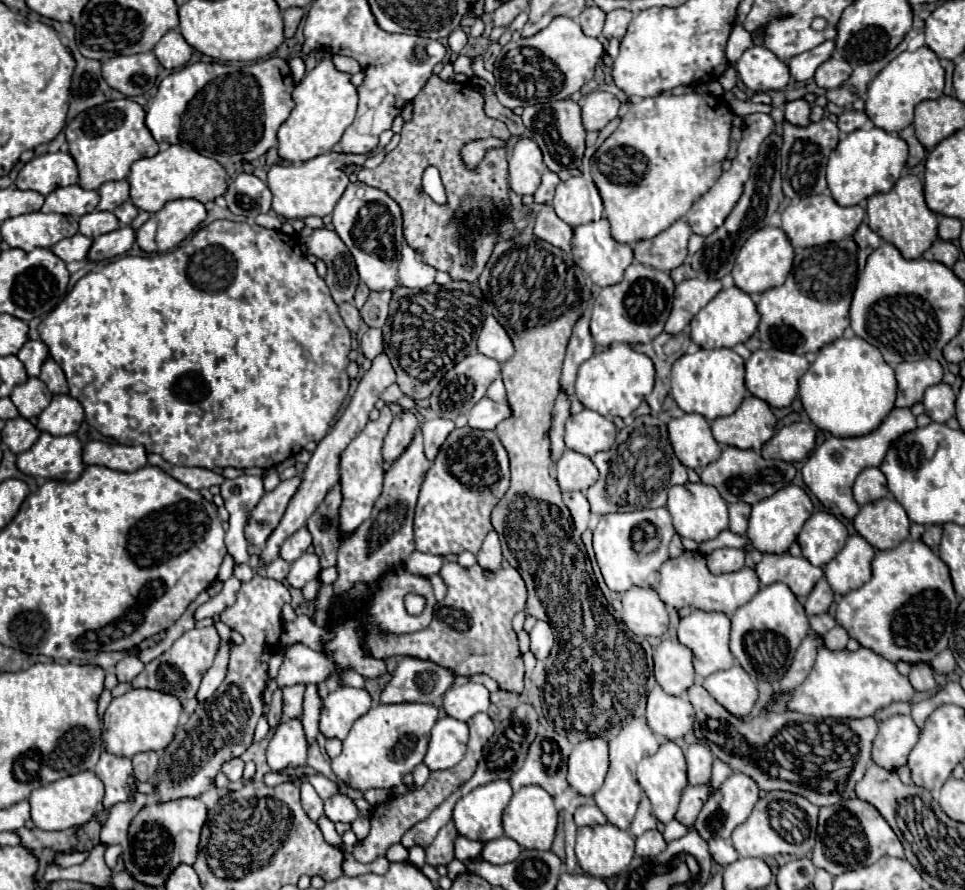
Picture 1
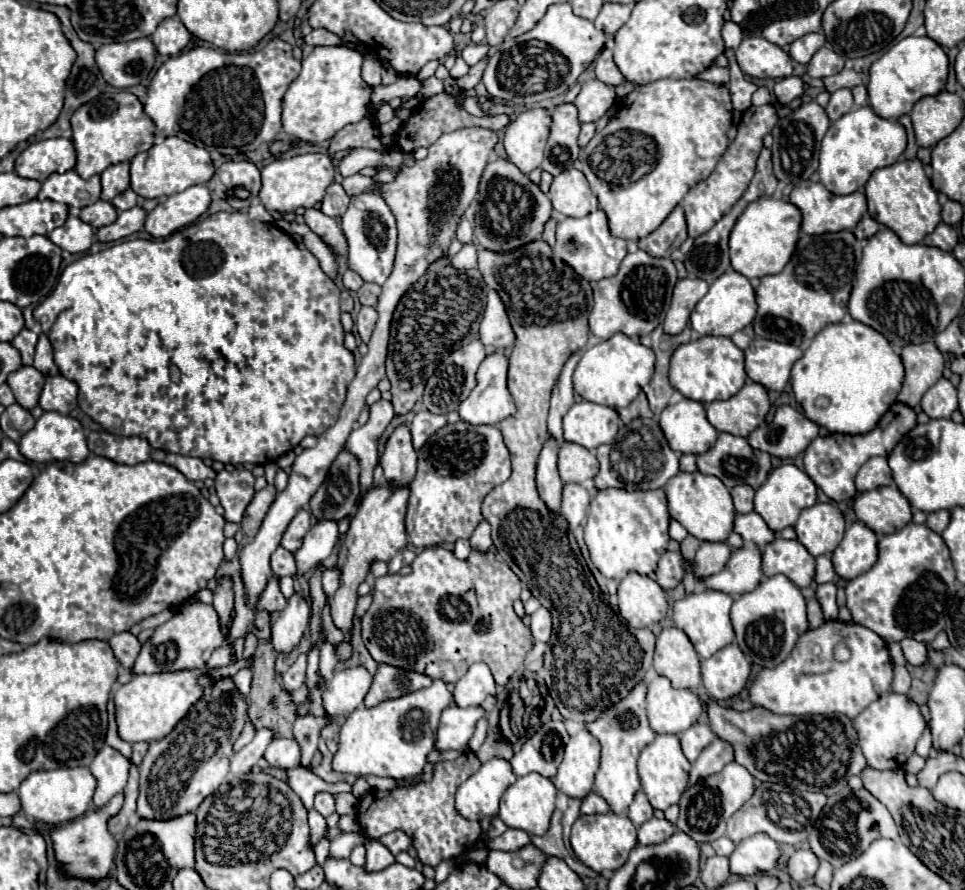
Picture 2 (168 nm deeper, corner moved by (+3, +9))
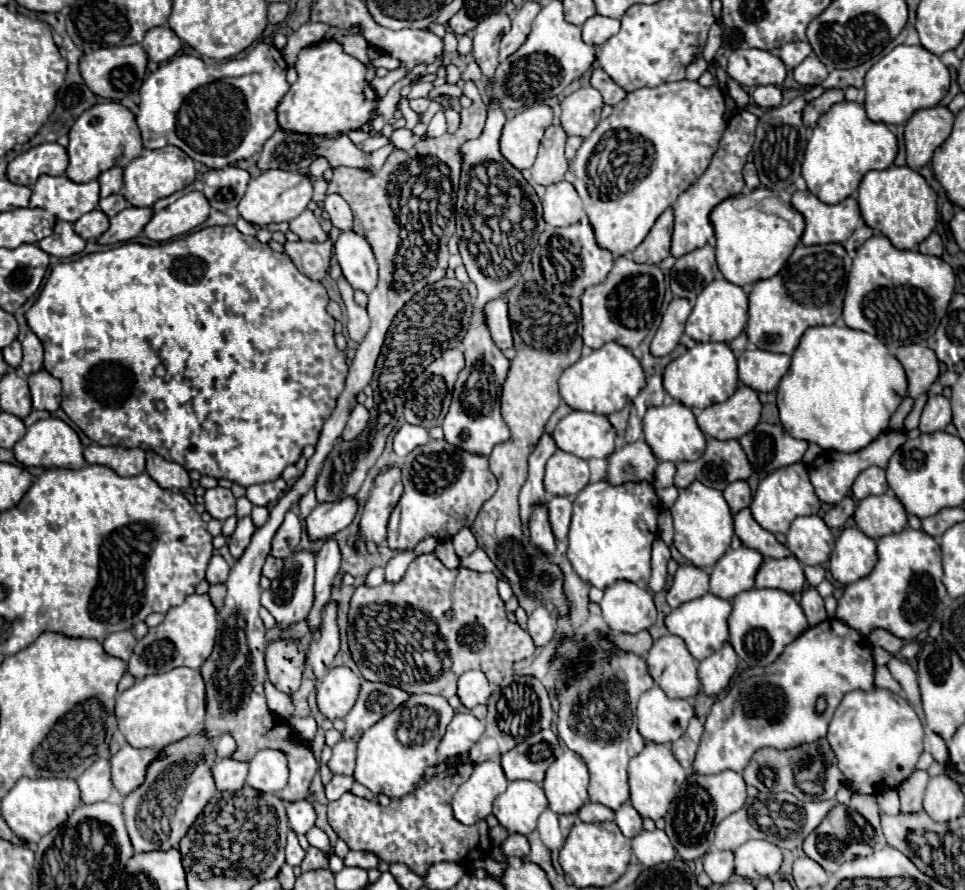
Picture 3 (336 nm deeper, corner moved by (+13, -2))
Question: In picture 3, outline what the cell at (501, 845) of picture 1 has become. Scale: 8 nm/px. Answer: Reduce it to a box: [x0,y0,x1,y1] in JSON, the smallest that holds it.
[502,834,530,858]

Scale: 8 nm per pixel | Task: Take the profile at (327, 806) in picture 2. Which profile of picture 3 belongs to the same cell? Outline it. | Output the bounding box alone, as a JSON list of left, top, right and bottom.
[286,800,316,836]

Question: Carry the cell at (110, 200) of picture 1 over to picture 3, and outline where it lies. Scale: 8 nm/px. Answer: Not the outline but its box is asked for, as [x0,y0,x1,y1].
[98,166,122,198]

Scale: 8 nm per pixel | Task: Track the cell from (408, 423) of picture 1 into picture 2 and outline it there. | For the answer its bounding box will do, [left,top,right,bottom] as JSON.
[380,425,416,485]

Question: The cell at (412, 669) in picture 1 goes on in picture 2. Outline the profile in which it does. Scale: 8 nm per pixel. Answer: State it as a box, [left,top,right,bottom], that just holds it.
[364,665,432,707]

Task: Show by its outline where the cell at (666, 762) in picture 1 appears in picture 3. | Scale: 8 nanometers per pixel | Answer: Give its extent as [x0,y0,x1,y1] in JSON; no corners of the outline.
[628,742,686,820]

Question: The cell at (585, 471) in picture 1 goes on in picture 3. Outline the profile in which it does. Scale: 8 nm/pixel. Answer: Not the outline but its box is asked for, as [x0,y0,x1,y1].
[544,450,588,496]

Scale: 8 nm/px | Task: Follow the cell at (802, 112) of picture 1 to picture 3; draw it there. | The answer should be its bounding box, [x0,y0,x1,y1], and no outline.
[752,86,782,108]

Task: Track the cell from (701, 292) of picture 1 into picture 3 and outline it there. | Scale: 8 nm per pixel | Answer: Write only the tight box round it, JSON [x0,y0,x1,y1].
[650,298,692,356]

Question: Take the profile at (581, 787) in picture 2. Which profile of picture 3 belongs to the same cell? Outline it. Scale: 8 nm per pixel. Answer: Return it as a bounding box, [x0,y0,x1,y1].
[542,750,588,814]

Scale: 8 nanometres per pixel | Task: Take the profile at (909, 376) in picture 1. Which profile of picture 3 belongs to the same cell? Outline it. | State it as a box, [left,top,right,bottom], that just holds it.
[896,344,940,398]

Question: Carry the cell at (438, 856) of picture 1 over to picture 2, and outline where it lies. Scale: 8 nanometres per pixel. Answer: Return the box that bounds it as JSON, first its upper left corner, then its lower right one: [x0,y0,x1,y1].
[358,751,480,867]

